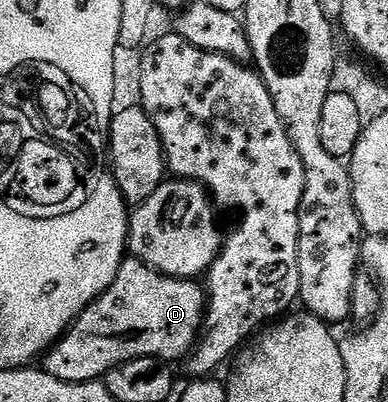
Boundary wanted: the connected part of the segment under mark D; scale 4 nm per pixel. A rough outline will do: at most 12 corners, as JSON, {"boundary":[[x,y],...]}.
{"boundary":[[143,260],[45,353],[64,382],[155,356],[185,361],[208,292]]}

